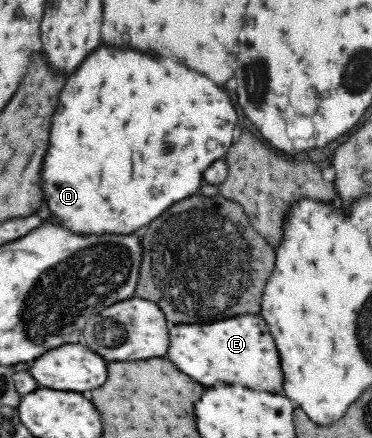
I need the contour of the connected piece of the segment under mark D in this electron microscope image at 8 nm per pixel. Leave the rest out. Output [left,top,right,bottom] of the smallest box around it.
[41,46,237,236]

